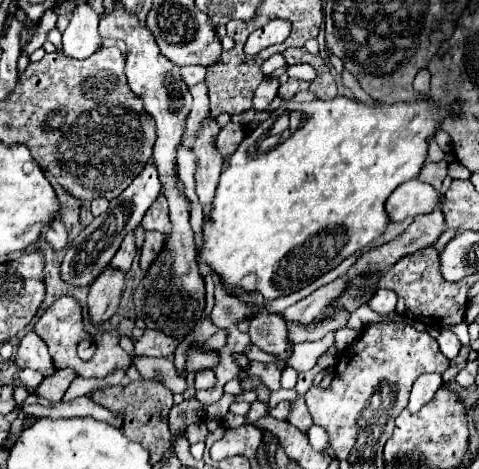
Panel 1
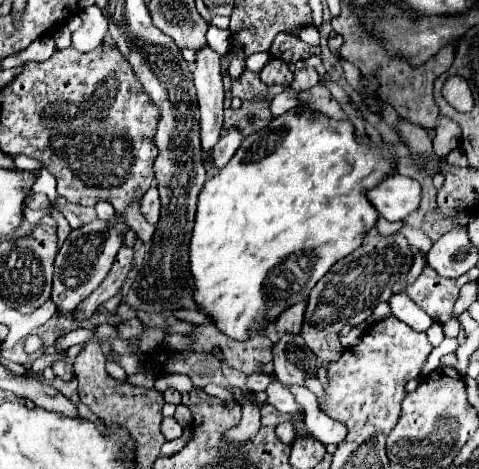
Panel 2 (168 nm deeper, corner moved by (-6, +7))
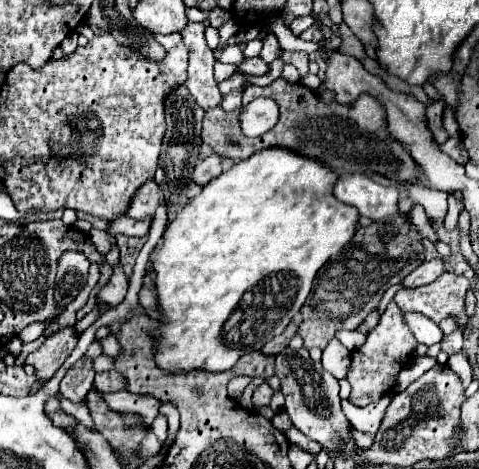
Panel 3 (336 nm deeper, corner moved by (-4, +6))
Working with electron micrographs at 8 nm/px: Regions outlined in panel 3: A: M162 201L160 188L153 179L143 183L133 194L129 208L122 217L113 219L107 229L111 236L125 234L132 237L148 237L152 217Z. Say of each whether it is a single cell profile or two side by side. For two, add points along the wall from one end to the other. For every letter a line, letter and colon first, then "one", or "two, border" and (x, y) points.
A: two, border (123, 216), (133, 219), (151, 217)

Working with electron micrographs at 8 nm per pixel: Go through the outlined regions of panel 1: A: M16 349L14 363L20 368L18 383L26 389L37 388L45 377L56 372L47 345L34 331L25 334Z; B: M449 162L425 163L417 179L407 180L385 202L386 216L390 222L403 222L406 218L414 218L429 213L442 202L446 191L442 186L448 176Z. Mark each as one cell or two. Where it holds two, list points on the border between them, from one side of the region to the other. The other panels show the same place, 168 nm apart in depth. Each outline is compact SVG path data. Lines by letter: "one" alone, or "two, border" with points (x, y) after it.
A: two, border (20, 369), (30, 367), (34, 370), (36, 369), (44, 377)
B: two, border (416, 179), (429, 183), (442, 195)

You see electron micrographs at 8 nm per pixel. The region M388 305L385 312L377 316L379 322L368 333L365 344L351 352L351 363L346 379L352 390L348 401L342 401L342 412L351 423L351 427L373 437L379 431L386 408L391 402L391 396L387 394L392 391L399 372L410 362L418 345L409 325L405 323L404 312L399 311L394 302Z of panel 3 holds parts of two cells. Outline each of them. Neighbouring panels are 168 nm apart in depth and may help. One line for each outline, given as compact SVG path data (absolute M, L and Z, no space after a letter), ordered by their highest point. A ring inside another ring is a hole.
M394 302L388 304L385 312L377 316L377 325L368 333L365 344L351 352L351 363L346 379L351 385L348 402L363 407L377 402L379 398L392 391L397 376L405 364L412 359L413 351L418 345L409 325L405 323L404 312L398 310Z
M384 395L377 402L359 407L342 401L342 412L345 413L351 427L363 434L375 437L379 431L381 421L383 421L387 406L391 402L391 396Z

